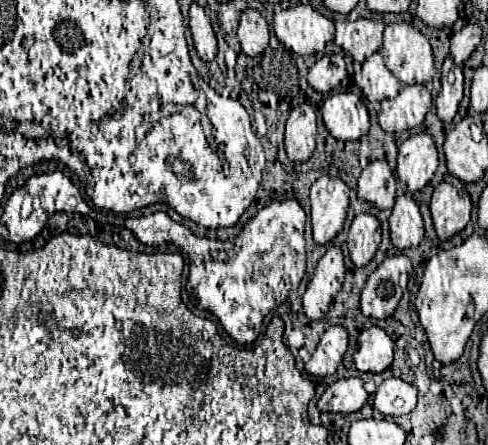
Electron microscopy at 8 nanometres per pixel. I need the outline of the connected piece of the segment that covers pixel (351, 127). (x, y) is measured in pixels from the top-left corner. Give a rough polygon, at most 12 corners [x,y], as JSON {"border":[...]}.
{"border":[[333,93],[321,107],[327,131],[341,141],[369,131],[363,99]]}

